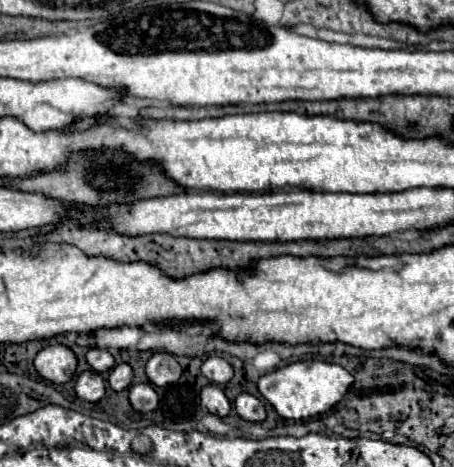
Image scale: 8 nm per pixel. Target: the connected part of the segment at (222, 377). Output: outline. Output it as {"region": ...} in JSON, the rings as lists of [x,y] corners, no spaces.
{"region":[[[210,356],[204,360],[202,364],[202,374],[212,382],[212,384],[226,384],[232,376],[234,376],[234,370],[232,366],[220,358],[220,356]]]}

